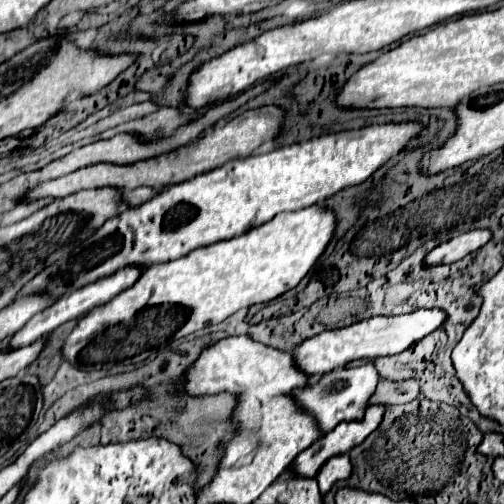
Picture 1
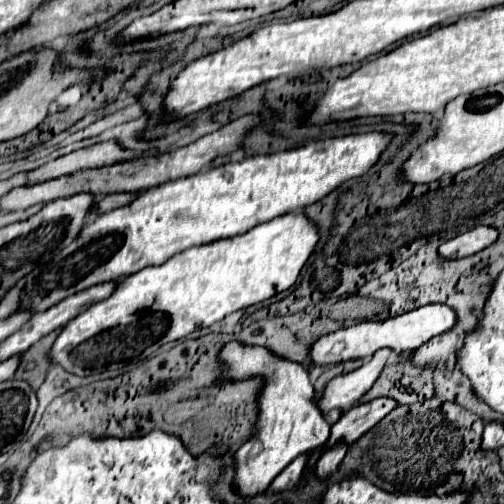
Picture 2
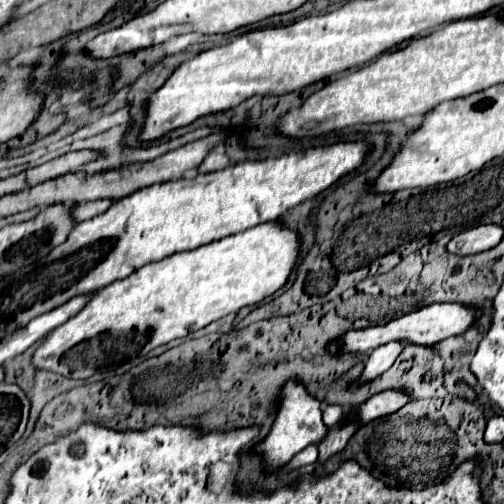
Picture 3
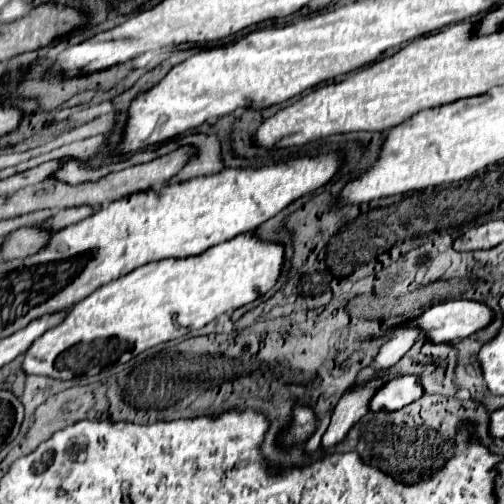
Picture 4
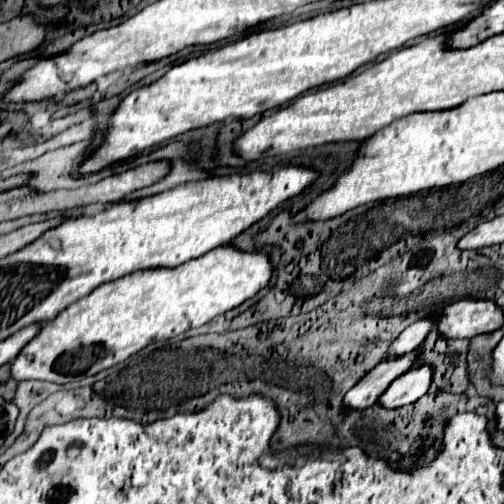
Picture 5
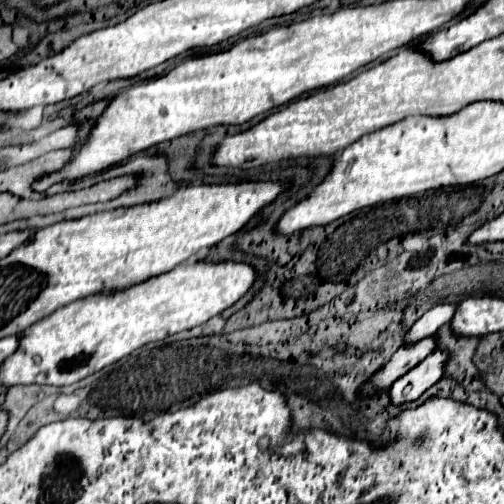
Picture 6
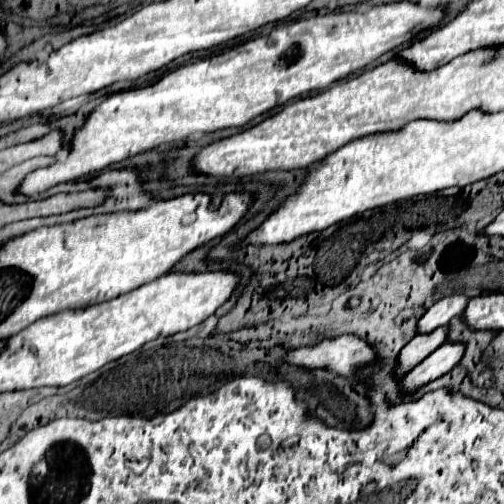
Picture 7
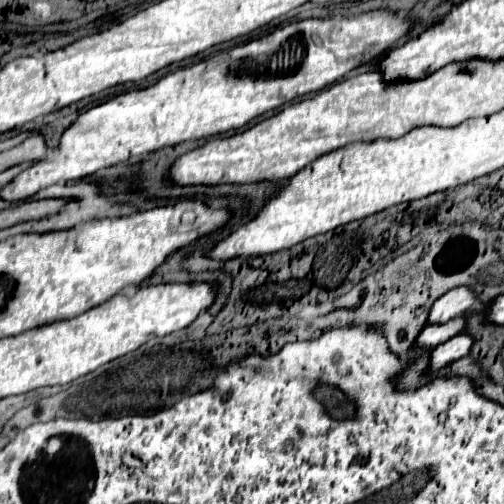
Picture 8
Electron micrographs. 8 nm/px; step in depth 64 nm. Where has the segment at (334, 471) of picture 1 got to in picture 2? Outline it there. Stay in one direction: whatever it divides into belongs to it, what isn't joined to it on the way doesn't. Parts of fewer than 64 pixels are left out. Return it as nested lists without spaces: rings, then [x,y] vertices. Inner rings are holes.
[[[336,442],[334,446],[324,448],[324,452],[320,454],[320,458],[316,462],[316,474],[320,478],[326,478],[328,474],[332,474],[338,468],[338,464],[342,462],[342,458],[346,454],[346,448],[348,446],[344,442]]]

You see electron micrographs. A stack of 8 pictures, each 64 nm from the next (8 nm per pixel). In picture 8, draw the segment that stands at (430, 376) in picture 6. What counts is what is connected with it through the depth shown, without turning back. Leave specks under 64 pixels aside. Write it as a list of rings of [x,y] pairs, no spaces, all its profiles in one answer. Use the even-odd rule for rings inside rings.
[[[464,332],[464,334],[458,334],[458,336],[446,340],[444,344],[436,346],[432,350],[432,366],[430,366],[430,370],[436,372],[442,366],[466,356],[470,352],[470,348],[472,348],[472,342],[474,342],[474,338]]]

